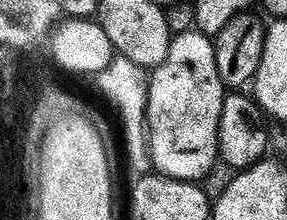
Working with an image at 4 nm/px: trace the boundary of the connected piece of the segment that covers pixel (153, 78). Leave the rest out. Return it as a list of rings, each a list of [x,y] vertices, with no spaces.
[[[190,31],[172,39],[165,62],[150,73],[147,129],[154,171],[171,180],[199,182],[220,159],[219,127],[225,87],[218,73],[214,39],[204,32]]]

